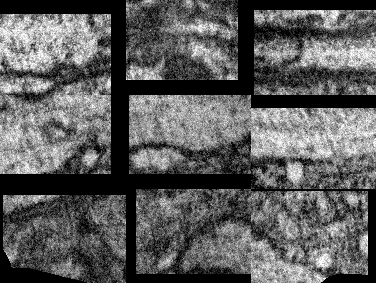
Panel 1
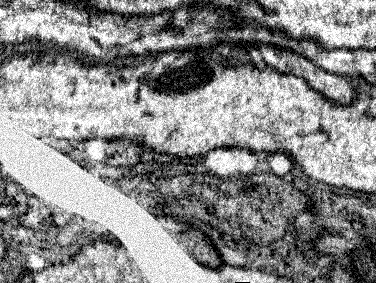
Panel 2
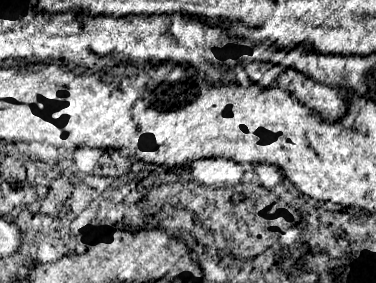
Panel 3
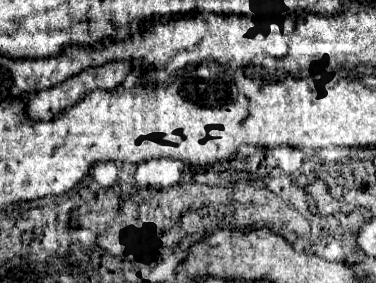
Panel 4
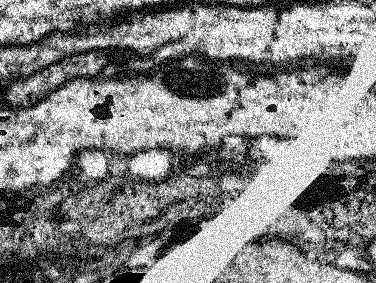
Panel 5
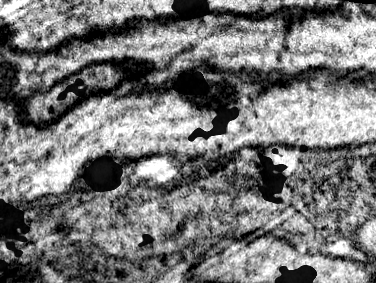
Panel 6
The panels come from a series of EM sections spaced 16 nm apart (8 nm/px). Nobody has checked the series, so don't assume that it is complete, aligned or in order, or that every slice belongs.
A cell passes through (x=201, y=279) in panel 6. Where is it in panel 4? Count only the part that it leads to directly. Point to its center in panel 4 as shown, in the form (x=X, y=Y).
(x=262, y=256)

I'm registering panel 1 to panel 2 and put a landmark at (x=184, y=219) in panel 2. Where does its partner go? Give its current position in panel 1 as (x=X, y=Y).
(x=212, y=221)

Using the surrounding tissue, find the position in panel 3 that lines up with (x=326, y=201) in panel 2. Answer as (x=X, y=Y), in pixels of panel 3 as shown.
(x=313, y=217)

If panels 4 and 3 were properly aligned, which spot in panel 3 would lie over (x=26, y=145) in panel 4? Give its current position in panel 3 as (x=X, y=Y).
(x=347, y=151)

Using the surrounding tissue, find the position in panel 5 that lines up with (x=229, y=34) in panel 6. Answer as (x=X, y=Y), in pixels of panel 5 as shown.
(x=221, y=25)

